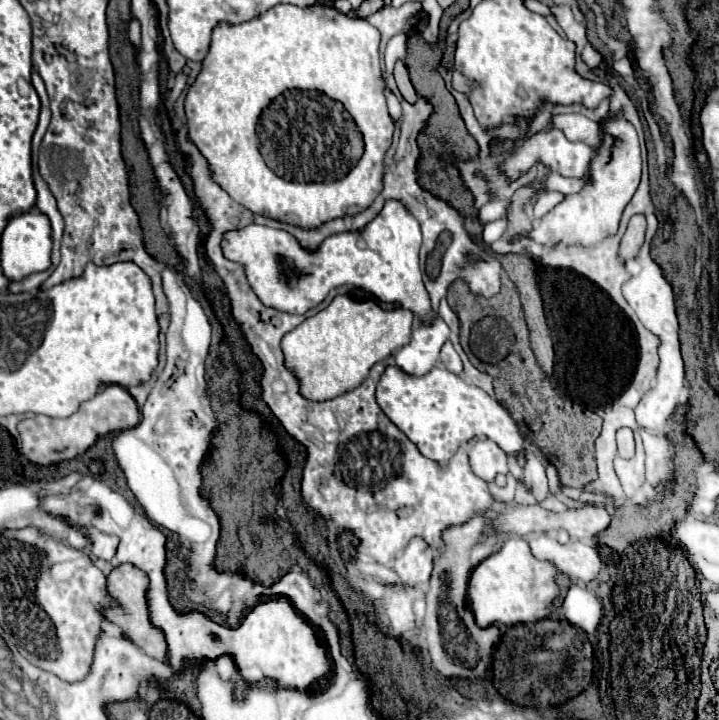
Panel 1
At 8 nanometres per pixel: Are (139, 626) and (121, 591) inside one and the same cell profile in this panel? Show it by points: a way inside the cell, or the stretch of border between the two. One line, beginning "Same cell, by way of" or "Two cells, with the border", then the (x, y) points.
Same cell, by way of (135, 608)

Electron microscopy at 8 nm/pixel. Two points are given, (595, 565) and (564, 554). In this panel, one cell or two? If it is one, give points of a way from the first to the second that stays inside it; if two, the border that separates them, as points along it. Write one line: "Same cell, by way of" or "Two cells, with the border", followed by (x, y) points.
Same cell, by way of (580, 559)

